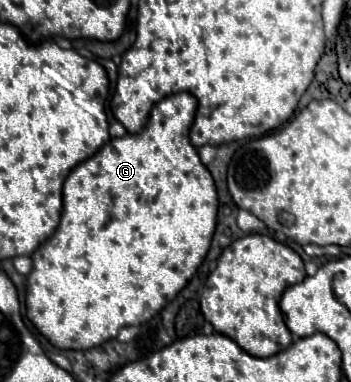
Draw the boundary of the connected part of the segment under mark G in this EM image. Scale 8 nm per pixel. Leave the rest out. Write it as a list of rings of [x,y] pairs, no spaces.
[[[175,93],[159,101],[149,117],[147,127],[139,135],[125,135],[125,137],[115,137],[107,145],[103,145],[93,157],[87,161],[79,163],[69,177],[65,179],[63,185],[63,207],[61,213],[61,223],[55,231],[55,235],[45,241],[33,255],[33,271],[29,273],[29,289],[27,289],[27,317],[33,321],[33,325],[59,349],[91,349],[95,345],[101,345],[113,337],[117,337],[119,329],[125,325],[141,325],[149,321],[153,315],[157,315],[167,301],[171,301],[193,277],[201,261],[205,259],[209,245],[215,233],[215,223],[217,223],[217,191],[213,177],[209,169],[201,163],[197,149],[189,141],[189,127],[193,123],[197,111],[197,99],[191,93]]]

